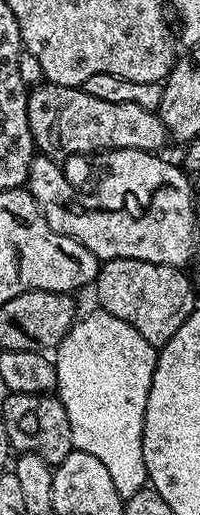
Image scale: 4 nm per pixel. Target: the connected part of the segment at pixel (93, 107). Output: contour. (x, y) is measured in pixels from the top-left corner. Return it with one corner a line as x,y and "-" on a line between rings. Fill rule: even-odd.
81,88
70,91
63,107
55,114
55,138
63,150
71,154
83,154
86,150
150,150
165,142
163,123
158,113
141,108
137,104
109,104
109,100
97,100

